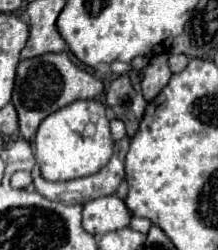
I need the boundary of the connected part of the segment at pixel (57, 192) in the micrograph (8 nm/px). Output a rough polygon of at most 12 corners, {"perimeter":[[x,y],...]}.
{"perimeter":[[129,138],[101,172],[67,182],[33,178],[47,200],[89,202],[115,194],[125,178]]}

